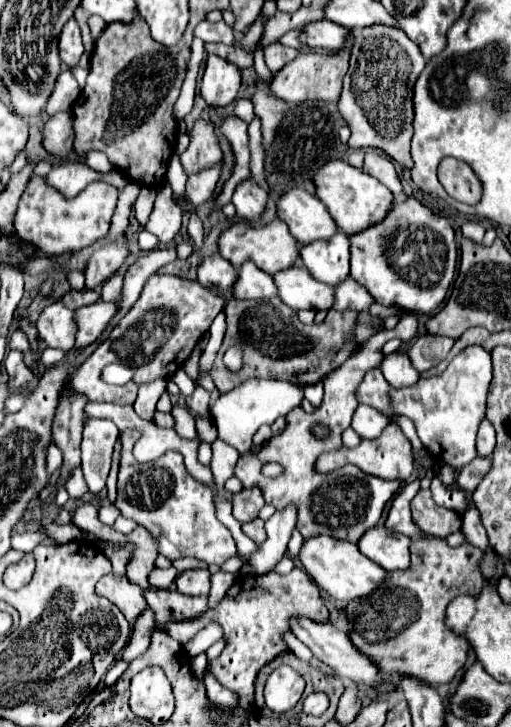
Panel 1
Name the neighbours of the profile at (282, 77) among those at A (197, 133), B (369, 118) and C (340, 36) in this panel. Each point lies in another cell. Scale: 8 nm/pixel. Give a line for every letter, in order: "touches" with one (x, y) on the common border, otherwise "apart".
A: apart
B: touches (345, 74)
C: touches (344, 48)

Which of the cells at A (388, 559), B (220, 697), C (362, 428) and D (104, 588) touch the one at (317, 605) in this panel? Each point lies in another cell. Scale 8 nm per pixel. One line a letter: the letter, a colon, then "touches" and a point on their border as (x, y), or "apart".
A: apart
B: touches (224, 686)
C: apart
D: touches (139, 616)

